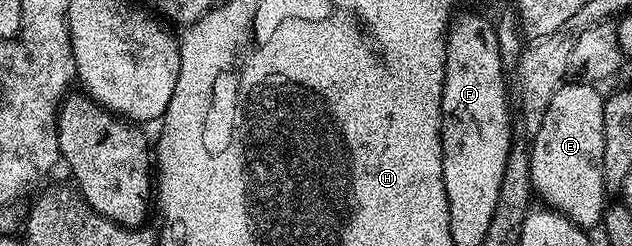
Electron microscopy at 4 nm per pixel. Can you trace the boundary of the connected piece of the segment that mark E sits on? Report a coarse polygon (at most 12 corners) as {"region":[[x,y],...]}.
{"region":[[572,80],[531,138],[535,196],[581,227],[606,208],[605,94]]}

